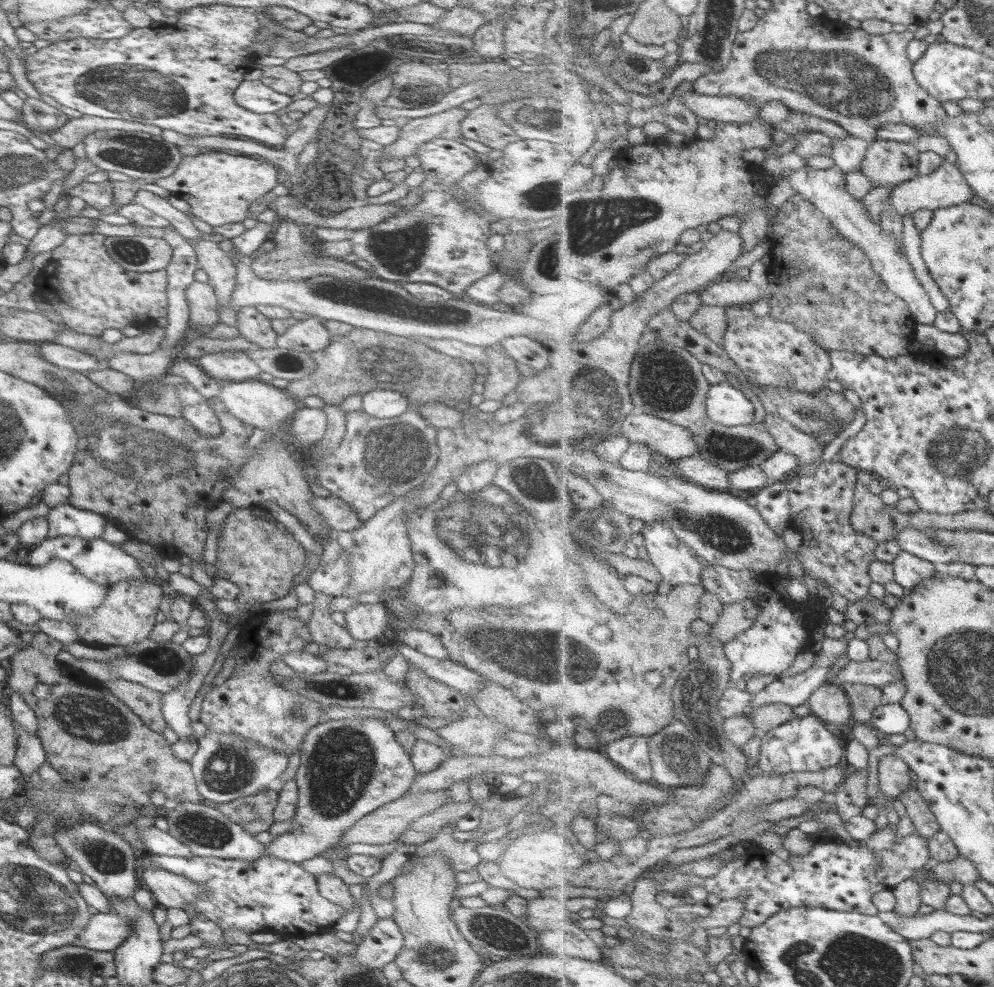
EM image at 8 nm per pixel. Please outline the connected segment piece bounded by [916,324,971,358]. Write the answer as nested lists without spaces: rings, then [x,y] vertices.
[[[917,324],[916,326],[917,338],[933,338],[935,342],[936,351],[955,358],[963,356],[971,351],[971,346],[969,341],[965,336],[959,333],[948,333],[940,328],[931,328],[931,326],[926,324]]]

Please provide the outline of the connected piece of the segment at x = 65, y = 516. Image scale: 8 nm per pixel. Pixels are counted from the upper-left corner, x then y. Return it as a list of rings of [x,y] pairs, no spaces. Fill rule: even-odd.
[[[66,502],[50,508],[46,514],[48,538],[77,537],[99,539],[105,530],[106,518],[89,510],[73,508]]]

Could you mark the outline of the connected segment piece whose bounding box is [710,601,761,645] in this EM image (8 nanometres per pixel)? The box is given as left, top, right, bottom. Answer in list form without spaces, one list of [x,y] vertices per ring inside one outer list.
[[[753,601],[737,602],[731,606],[724,606],[717,626],[711,634],[711,641],[717,640],[723,645],[735,640],[743,631],[753,627],[759,617],[759,606]]]

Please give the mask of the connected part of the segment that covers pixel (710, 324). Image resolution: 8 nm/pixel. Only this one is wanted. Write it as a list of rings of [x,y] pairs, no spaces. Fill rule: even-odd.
[[[703,305],[699,307],[690,323],[699,332],[707,335],[721,346],[727,341],[728,316],[726,307]]]

